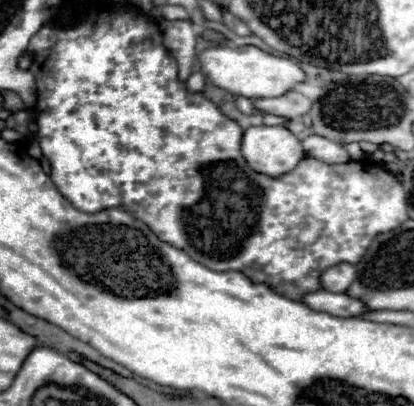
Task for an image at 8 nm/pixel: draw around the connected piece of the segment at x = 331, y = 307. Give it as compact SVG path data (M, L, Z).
M327 290L309 292L301 298L301 302L307 304L311 310L327 312L331 316L341 316L341 318L359 316L365 310L365 306L361 306L361 302L357 302L355 298L349 298L347 294L327 292Z

